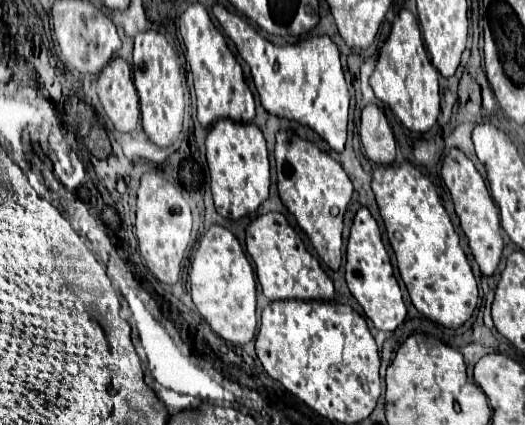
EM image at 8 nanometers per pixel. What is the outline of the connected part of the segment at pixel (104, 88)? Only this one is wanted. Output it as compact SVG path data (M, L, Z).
M115 57L99 73L97 93L107 117L121 133L131 133L139 123L139 95L125 59Z

